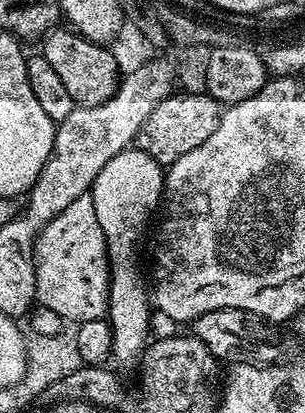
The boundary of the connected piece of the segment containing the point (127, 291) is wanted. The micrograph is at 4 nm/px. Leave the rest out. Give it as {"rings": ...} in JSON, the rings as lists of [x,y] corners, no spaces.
{"rings":[[[138,148],[122,150],[117,156],[113,156],[97,172],[97,180],[89,191],[93,200],[94,211],[97,212],[98,223],[104,232],[104,240],[107,245],[108,264],[111,267],[111,288],[108,292],[109,321],[113,332],[112,355],[123,362],[138,363],[143,357],[144,350],[149,345],[151,331],[151,318],[153,306],[149,301],[149,290],[143,287],[143,274],[138,270],[139,266],[139,241],[147,230],[147,221],[151,213],[160,209],[163,201],[163,184],[165,181],[164,167],[160,166],[153,156],[149,156]]]}

